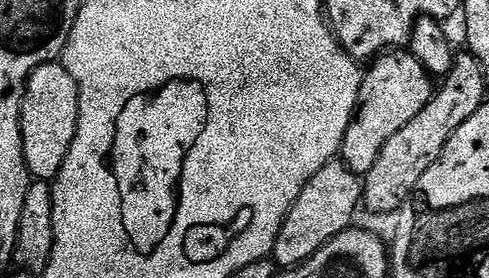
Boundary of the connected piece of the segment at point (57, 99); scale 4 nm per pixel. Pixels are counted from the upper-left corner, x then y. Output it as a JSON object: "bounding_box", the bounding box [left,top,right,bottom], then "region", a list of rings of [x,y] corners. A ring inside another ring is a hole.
{"bounding_box":[20,62,80,182],"region":[[[53,62],[38,66],[32,72],[20,107],[22,150],[26,158],[28,175],[36,182],[55,181],[70,154],[74,134],[80,117],[80,88],[63,63]]]}

